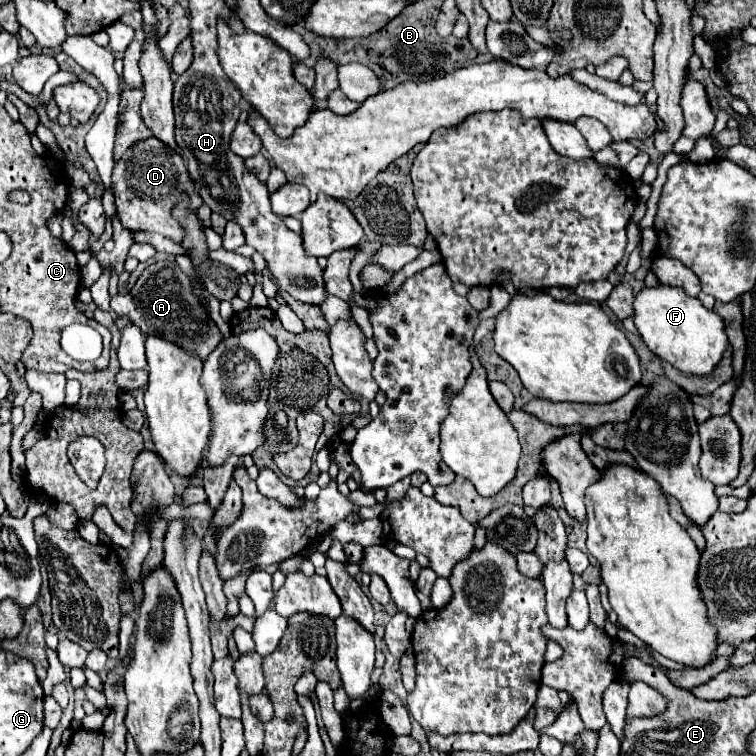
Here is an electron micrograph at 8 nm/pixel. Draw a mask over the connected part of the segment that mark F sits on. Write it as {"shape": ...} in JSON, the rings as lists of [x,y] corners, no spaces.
{"shape":[[[662,283],[638,291],[634,301],[634,323],[652,353],[666,359],[676,369],[692,375],[710,373],[728,345],[724,323],[714,311],[708,311],[700,299],[688,297],[682,289]]]}

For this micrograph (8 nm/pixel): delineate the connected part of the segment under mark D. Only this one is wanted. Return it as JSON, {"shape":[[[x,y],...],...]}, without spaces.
{"shape":[[[148,137],[146,141],[132,145],[132,149],[124,153],[124,157],[114,165],[114,171],[112,171],[112,183],[114,183],[112,191],[116,197],[116,213],[122,225],[130,231],[156,231],[172,239],[174,243],[180,243],[184,233],[180,225],[172,219],[170,211],[172,211],[172,205],[178,201],[184,181],[186,181],[186,191],[190,193],[190,207],[198,209],[202,201],[194,189],[194,183],[188,177],[188,171],[180,153],[166,147],[156,137]]]}

